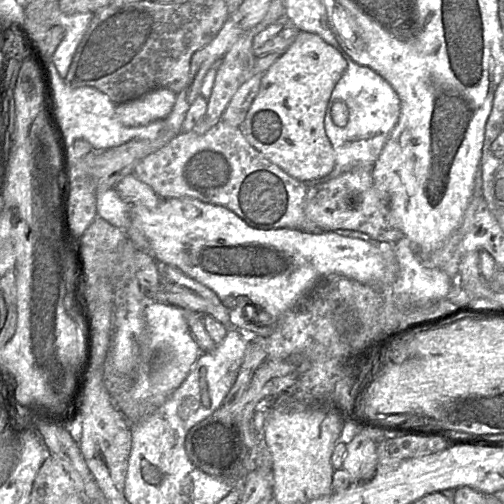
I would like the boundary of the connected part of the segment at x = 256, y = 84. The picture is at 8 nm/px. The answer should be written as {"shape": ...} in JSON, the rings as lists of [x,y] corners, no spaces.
{"shape":[[[255,73],[248,81],[239,87],[223,112],[221,121],[232,126],[241,126],[259,91],[262,77],[263,73]]]}

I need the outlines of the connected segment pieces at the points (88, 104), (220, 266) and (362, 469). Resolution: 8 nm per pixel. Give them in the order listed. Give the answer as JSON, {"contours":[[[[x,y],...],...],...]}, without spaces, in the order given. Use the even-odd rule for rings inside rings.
{"contours":[[[[49,63],[49,69],[55,82],[56,115],[68,149],[78,139],[88,141],[95,150],[112,149],[135,139],[155,139],[163,129],[164,120],[152,121],[137,127],[123,125],[116,116],[116,104],[106,94],[91,86],[72,88],[65,83],[53,64]]],[[[189,197],[162,199],[159,205],[155,208],[147,208],[143,205],[131,204],[131,222],[137,229],[140,229],[142,231],[144,236],[149,241],[151,247],[151,255],[157,261],[157,264],[159,262],[165,265],[172,265],[212,290],[230,310],[231,321],[234,323],[234,325],[243,328],[243,331],[240,332],[244,333],[244,335],[247,336],[268,336],[269,334],[271,334],[271,332],[273,331],[273,326],[278,321],[278,319],[295,302],[297,302],[308,291],[310,291],[319,280],[323,278],[331,275],[340,274],[373,287],[383,288],[391,287],[392,284],[396,281],[399,273],[399,266],[395,255],[394,243],[348,237],[336,231],[310,232],[293,228],[257,228],[248,224],[234,212],[223,206],[202,202],[200,200]],[[265,314],[269,317],[269,320],[267,322],[271,323],[270,325],[258,325],[257,327],[252,325],[256,324],[256,322],[261,322],[257,321],[257,319]]],[[[358,432],[346,446],[342,467],[348,472],[351,484],[369,481],[376,471],[377,443]]]]}

